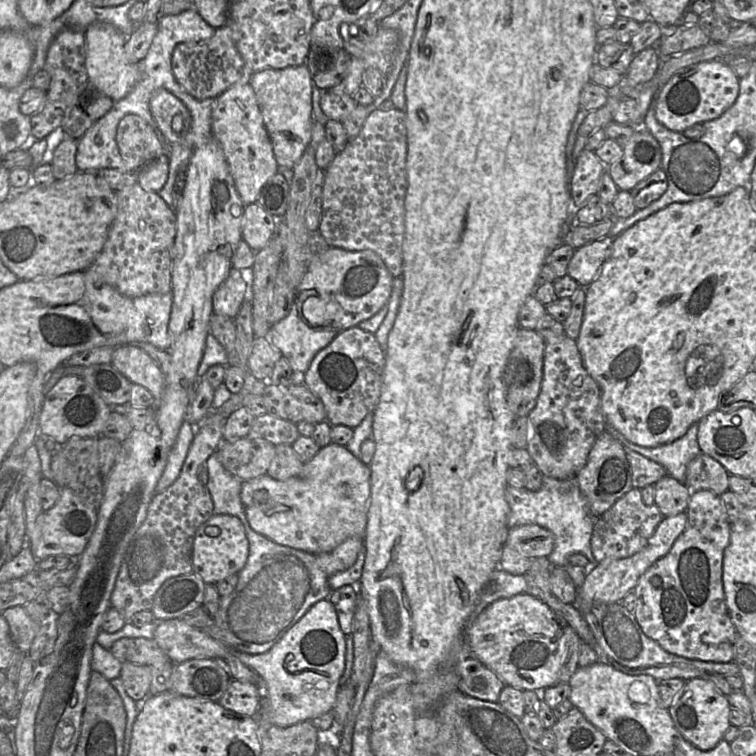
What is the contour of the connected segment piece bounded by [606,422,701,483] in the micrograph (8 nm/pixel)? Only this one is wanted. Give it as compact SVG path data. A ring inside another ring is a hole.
M606 422L606 432L609 432L625 447L661 464L668 475L682 483L685 483L688 464L701 453L698 443L698 430L699 422L696 422L679 439L654 448L648 448L630 442Z

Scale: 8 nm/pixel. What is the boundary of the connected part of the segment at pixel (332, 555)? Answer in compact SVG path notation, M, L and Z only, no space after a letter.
M360 537L348 538L333 551L315 555L316 562L320 569L331 577L350 568L356 562L363 545L364 539Z

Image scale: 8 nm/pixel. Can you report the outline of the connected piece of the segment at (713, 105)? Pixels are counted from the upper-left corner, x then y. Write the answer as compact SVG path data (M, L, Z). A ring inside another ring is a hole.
M711 60L685 68L661 87L655 98L655 115L666 128L683 132L686 129L720 117L736 101L740 79L727 60Z

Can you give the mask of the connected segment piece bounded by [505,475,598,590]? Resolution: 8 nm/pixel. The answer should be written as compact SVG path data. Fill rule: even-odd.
M543 475L542 486L538 491L530 491L525 487L515 489L507 485L505 498L510 508L508 528L536 524L550 530L555 536L555 543L552 552L548 556L549 561L554 566L563 567L578 590L598 562L591 550L595 518L589 511L587 501L580 491L576 477L558 480ZM575 552L584 554L588 558L589 563L586 566L569 564L567 557Z

